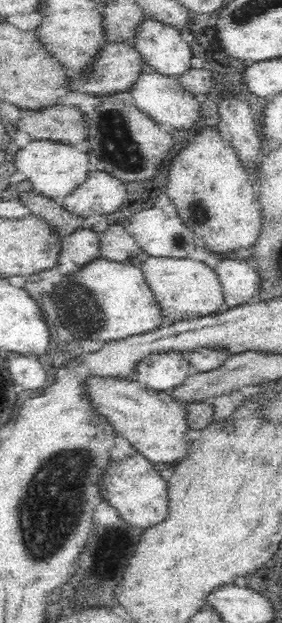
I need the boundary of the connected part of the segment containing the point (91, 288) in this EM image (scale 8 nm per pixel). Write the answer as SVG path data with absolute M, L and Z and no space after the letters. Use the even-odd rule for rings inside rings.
M85 226L62 238L58 270L63 282L57 285L53 294L48 294L48 300L37 301L41 316L48 324L47 348L63 348L65 342L71 344L79 338L105 343L152 332L163 326L162 308L148 287L142 266L102 258L99 235Z

